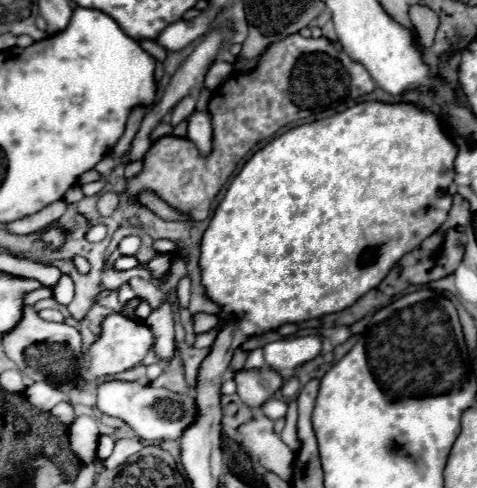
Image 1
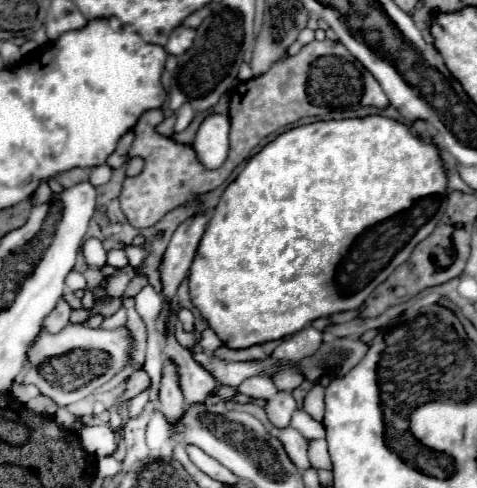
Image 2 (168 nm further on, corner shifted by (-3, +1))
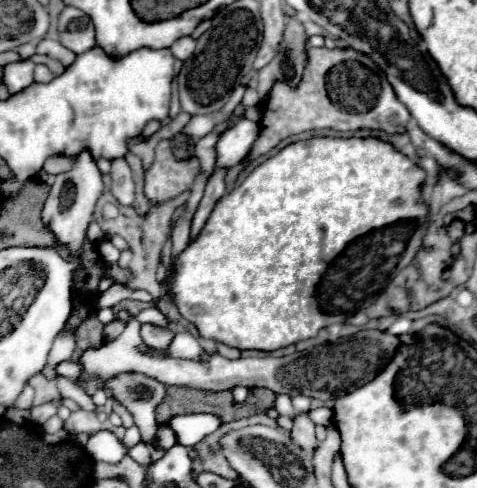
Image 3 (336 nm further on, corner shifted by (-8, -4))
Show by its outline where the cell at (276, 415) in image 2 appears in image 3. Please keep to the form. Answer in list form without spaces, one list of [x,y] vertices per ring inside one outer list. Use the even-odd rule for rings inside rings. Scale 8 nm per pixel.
[[[298,415],[294,419],[294,429],[292,429],[292,441],[306,449],[308,453],[314,453],[318,447],[318,439],[314,433],[314,423],[310,421],[308,415]]]

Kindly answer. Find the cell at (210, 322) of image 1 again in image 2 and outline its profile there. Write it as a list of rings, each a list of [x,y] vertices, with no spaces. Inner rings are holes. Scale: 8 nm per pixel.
[[[207,328],[207,330],[201,334],[201,342],[199,342],[199,344],[203,346],[205,352],[213,352],[213,350],[217,350],[217,348],[221,346],[221,340],[217,338],[217,334],[215,334],[211,328]]]

